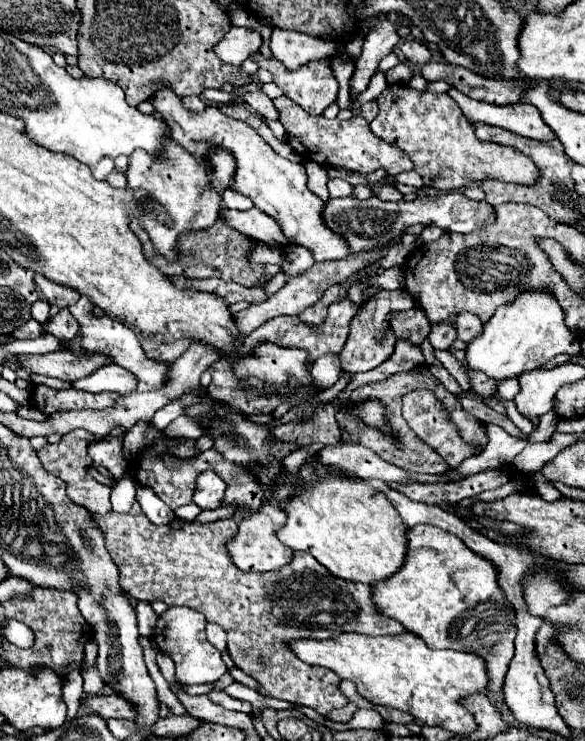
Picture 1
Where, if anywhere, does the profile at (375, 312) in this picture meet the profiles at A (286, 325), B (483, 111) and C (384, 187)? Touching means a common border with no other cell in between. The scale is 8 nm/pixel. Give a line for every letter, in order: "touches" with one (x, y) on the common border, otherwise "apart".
A: touches (349, 329)
B: apart
C: apart

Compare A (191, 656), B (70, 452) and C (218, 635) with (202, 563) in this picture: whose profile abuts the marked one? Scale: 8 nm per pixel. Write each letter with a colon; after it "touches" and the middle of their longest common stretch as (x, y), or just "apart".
A: touches (191, 609)
B: touches (102, 514)
C: touches (223, 629)

